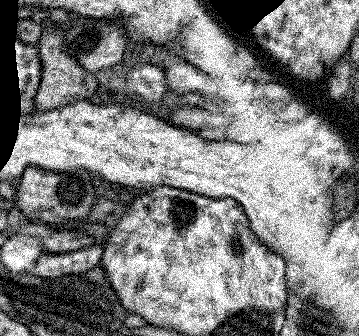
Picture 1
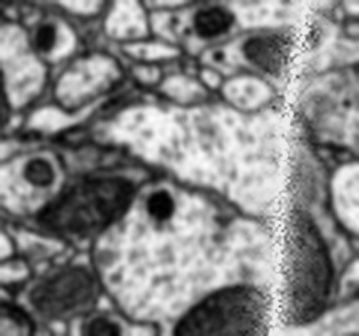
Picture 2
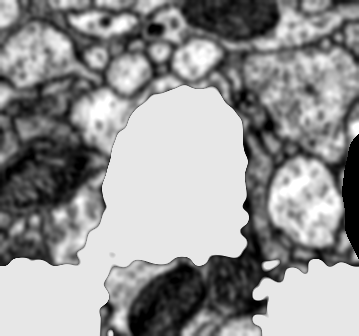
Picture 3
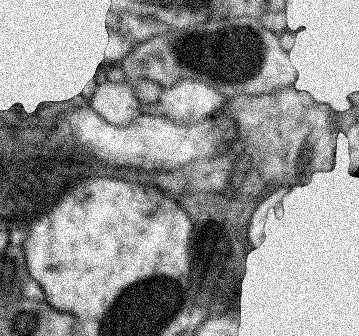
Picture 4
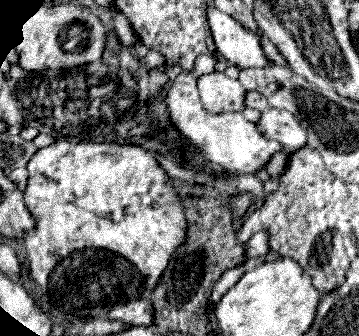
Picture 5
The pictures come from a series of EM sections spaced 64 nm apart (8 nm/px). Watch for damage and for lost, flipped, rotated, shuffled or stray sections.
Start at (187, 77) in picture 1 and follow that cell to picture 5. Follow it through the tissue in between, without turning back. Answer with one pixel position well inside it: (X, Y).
(241, 49)

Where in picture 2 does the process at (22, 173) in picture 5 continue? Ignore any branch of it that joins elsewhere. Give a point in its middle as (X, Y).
(104, 303)

